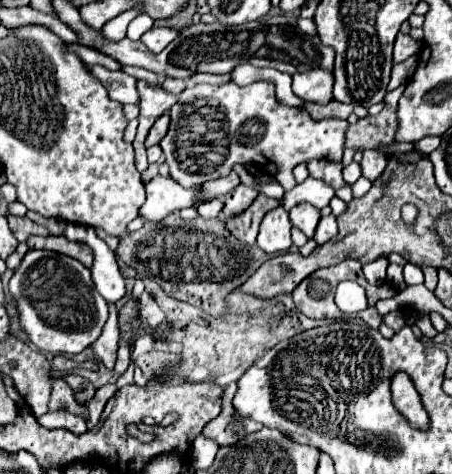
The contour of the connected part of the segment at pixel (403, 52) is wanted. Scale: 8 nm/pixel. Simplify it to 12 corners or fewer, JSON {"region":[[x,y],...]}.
{"region":[[403,33],[395,39],[393,61],[415,55],[419,41]]}

